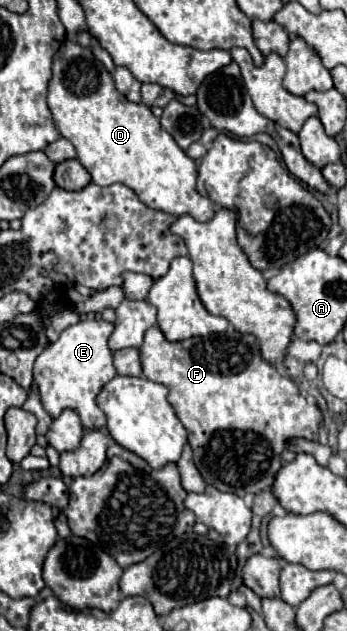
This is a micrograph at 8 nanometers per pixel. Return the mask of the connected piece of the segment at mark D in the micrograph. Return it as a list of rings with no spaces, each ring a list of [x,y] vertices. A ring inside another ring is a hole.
[[[65,41],[53,57],[53,79],[49,81],[47,105],[53,113],[53,121],[57,131],[69,139],[77,149],[79,163],[91,173],[93,183],[97,185],[113,185],[123,183],[131,187],[137,197],[149,205],[151,209],[159,209],[171,215],[191,215],[197,221],[213,219],[215,205],[211,199],[197,193],[197,163],[175,143],[175,139],[163,131],[159,119],[151,113],[145,103],[131,103],[125,95],[115,91],[115,81],[111,73],[105,69],[101,61],[97,61],[91,49],[81,47],[75,41]]]

